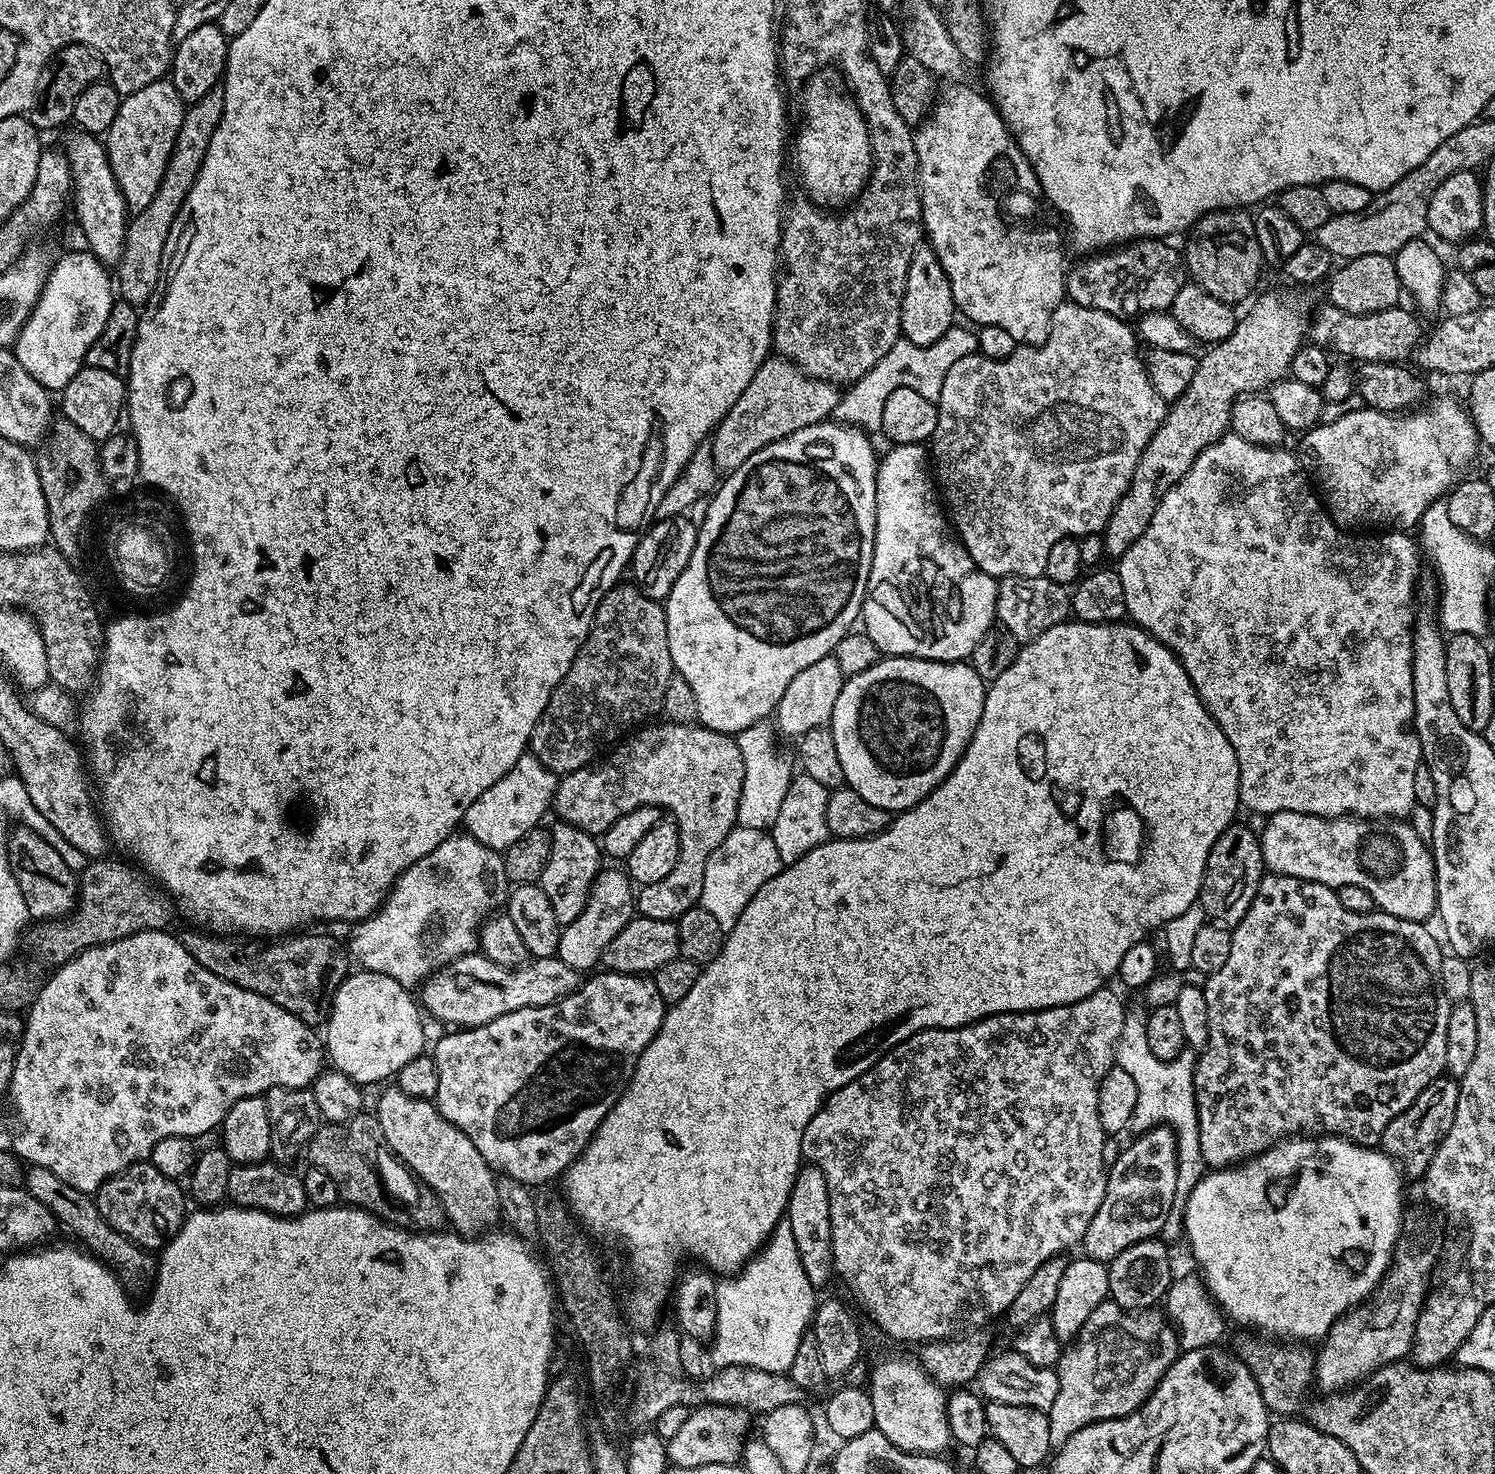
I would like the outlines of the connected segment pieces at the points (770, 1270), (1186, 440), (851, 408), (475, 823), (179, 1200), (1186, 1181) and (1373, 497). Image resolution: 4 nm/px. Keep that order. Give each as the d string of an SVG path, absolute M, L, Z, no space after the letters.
M785 1216L764 1248L737 1274L717 1281L714 1294L717 1320L708 1350L709 1363L716 1368L744 1365L776 1375L786 1374L815 1315L818 1298L814 1295L816 1289L802 1267L794 1230Z
M1268 292L1255 297L1256 302L1248 313L1241 315L1235 331L1228 339L1209 347L1204 356L1197 359L1193 378L1188 387L1184 388L1178 399L1169 405L1169 411L1164 416L1155 434L1147 443L1146 450L1132 471L1131 484L1124 491L1122 498L1115 504L1114 510L1103 530L1105 553L1118 560L1126 550L1137 541L1150 524L1154 511L1160 505L1161 498L1177 484L1190 470L1202 450L1209 448L1214 442L1223 437L1230 428L1232 406L1237 395L1253 395L1265 391L1268 387L1285 379L1291 373L1294 354L1306 343L1310 332L1310 310L1308 300L1304 296L1279 296L1276 292Z
M954 324L938 341L920 347L903 338L896 340L894 346L878 360L877 366L870 370L855 384L849 385L832 411L831 417L841 424L855 427L868 434L880 432L883 407L894 390L914 389L922 398L937 403L942 392L946 371L950 370L959 358L973 355L978 350L976 332Z
M530 752L518 758L518 762L505 775L490 786L470 804L462 821L465 831L488 848L502 852L518 838L537 827L547 808L555 799L557 775L538 762Z
M141 1162L111 1176L95 1192L94 1199L100 1217L110 1222L114 1230L126 1234L126 1238L145 1250L159 1250L174 1238L174 1234L178 1234L184 1224L184 1196L186 1200L185 1189L177 1181L166 1178L166 1174L152 1163Z
M1125 1015L1120 1040L1116 1044L1115 1063L1134 1078L1138 1088L1137 1105L1131 1127L1137 1133L1161 1126L1176 1133L1176 1165L1178 1166L1178 1193L1187 1194L1205 1175L1206 1165L1198 1142L1198 1116L1196 1114L1196 1091L1194 1070L1197 1053L1185 1050L1173 1060L1159 1060L1150 1054L1150 1042L1146 1042L1146 1019L1143 1015Z
M1440 396L1433 404L1427 404L1403 414L1380 412L1365 406L1337 420L1317 423L1299 437L1300 466L1318 489L1322 503L1337 528L1372 530L1377 524L1380 530L1389 526L1396 530L1415 529L1421 514L1467 473L1464 471L1471 466L1478 447L1476 428L1469 409L1452 396Z

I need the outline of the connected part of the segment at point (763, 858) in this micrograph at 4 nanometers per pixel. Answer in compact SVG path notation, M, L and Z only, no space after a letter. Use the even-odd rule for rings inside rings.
M737 825L707 859L700 905L713 914L722 930L727 932L733 928L738 915L746 908L746 903L770 878L776 877L783 867L780 853L769 831Z

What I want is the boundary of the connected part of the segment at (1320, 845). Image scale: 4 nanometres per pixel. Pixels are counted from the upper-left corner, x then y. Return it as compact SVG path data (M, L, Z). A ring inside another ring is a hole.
M1274 812L1267 817L1268 820L1264 824L1264 832L1259 833L1260 849L1264 855L1264 863L1273 873L1281 876L1292 876L1295 880L1307 882L1310 884L1324 884L1327 888L1341 888L1342 886L1362 886L1362 890L1366 890L1370 894L1373 905L1379 911L1390 914L1394 918L1402 918L1403 920L1419 920L1428 922L1433 919L1436 912L1436 871L1432 865L1432 853L1429 845L1422 839L1418 838L1418 834L1412 829L1410 823L1404 820L1369 820L1367 818L1349 818L1347 816L1307 816L1301 812Z

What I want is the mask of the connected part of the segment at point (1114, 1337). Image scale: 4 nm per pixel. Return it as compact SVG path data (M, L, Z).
M1107 1298L1082 1323L1075 1339L1063 1349L1058 1374L1058 1398L1046 1410L1050 1422L1050 1442L1053 1446L1065 1444L1075 1432L1103 1420L1120 1420L1139 1410L1148 1395L1158 1386L1166 1370L1176 1361L1178 1337L1169 1321L1156 1310L1129 1312Z

